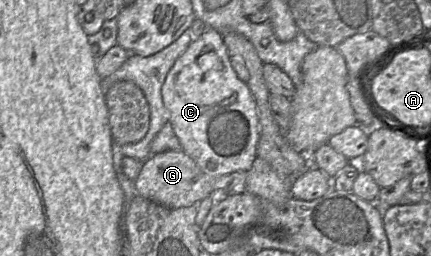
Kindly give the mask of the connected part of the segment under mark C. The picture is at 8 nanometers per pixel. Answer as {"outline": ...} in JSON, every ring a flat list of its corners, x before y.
{"outline":[[210,27,181,54,169,70,162,85,163,104,169,111,169,122,179,139,181,149,207,175,217,177,248,171,257,157,259,122,256,103,247,83,241,81,231,66,223,36]]}

